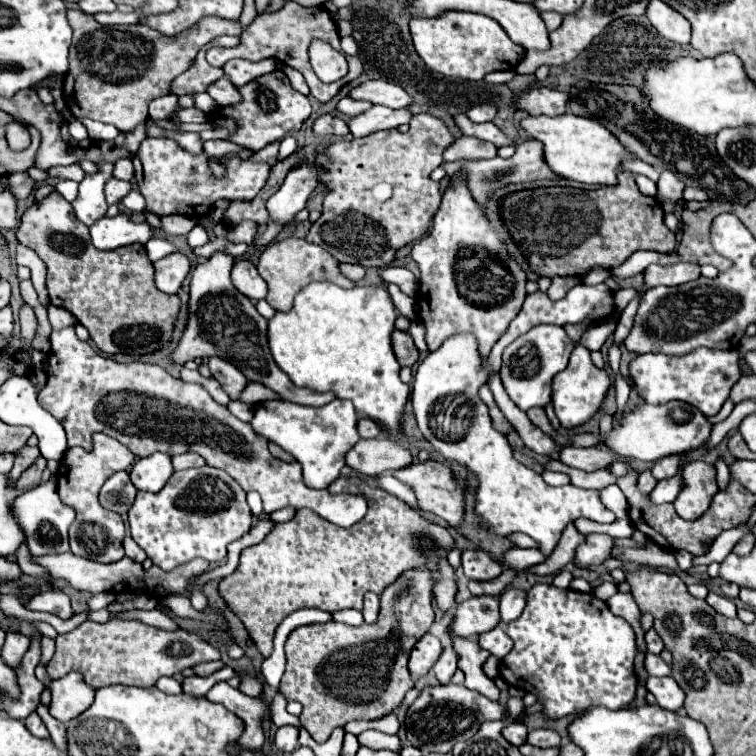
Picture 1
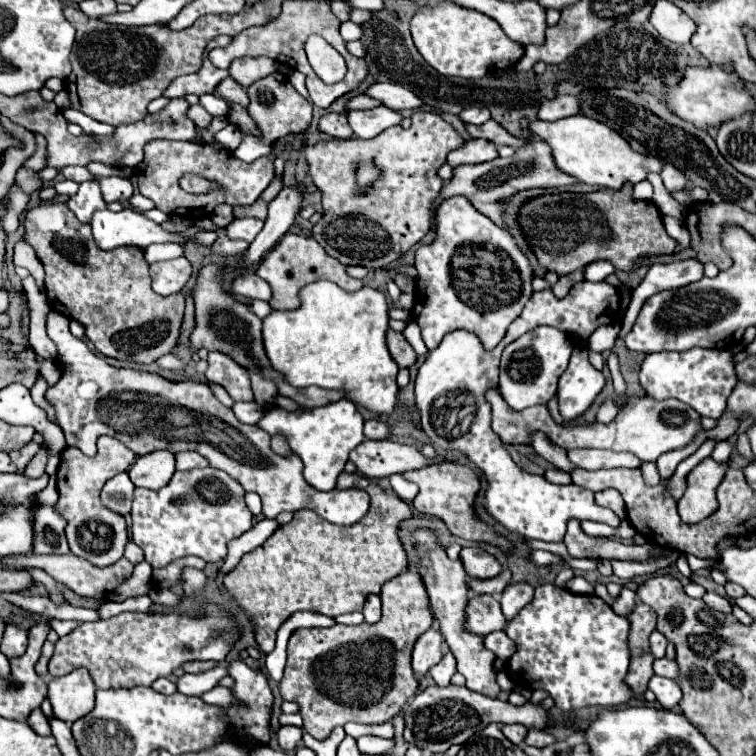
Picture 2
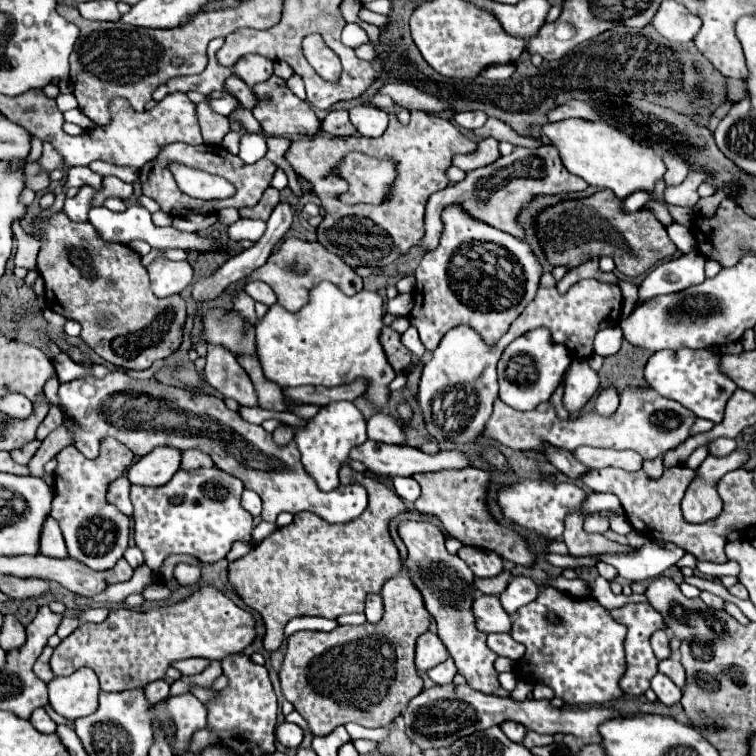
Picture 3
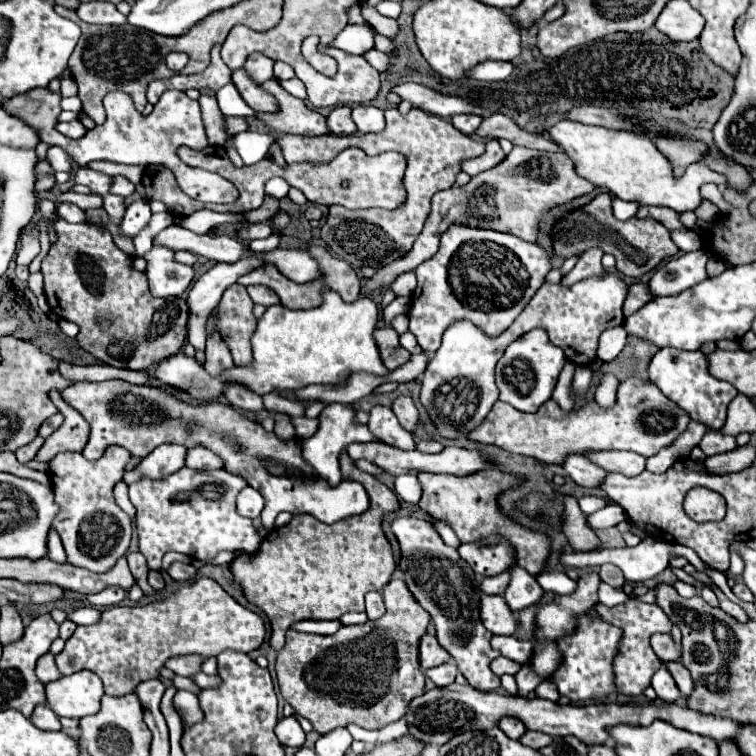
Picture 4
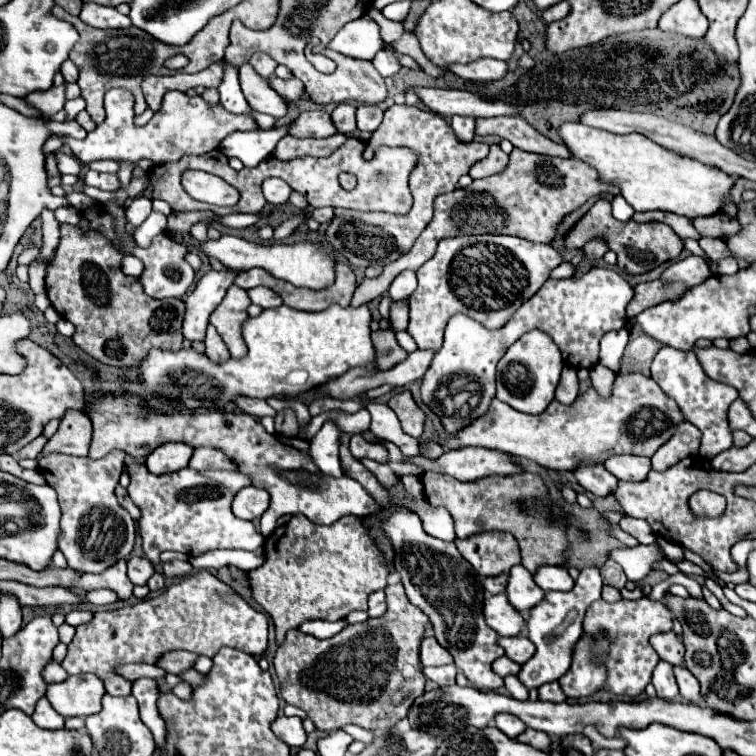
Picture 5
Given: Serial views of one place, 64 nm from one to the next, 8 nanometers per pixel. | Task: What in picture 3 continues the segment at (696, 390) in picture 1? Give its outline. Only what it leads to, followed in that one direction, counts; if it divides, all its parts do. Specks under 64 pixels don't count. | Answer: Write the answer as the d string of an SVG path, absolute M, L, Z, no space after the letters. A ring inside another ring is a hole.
M684 348L654 352L644 368L646 386L656 390L664 398L672 398L680 402L682 406L692 410L698 418L708 418L718 424L724 416L726 400L736 390L732 378L726 378L726 374L720 372L720 357L719 353L713 354L707 349Z

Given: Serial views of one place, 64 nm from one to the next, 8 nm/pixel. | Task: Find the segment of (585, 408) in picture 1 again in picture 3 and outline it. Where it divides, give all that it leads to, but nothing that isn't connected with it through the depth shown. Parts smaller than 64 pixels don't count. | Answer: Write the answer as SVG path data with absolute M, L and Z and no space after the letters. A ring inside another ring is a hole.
M574 358L564 374L564 408L574 414L584 408L584 404L598 392L600 376L594 372L586 358Z

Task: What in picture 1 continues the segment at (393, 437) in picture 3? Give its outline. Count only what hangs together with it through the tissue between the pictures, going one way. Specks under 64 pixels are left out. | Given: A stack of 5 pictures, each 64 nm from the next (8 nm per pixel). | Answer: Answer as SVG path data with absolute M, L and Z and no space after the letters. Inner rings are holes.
M360 418L358 420L358 434L360 434L360 438L376 438L380 432L382 430L380 430L380 426L374 420L370 420L370 418Z

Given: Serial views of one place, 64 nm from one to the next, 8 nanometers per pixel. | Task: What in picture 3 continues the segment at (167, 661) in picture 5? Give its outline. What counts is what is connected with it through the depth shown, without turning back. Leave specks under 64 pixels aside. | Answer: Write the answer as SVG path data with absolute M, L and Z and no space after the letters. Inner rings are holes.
M188 658L188 660L176 662L174 668L178 668L182 674L192 676L192 674L200 674L208 664L210 664L210 660L206 660L206 658Z

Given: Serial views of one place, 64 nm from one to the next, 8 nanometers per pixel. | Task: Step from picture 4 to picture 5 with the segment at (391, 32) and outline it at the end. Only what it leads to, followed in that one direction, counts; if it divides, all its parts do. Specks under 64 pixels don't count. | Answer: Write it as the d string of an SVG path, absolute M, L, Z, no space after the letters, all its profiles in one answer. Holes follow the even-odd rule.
M374 6L364 14L364 16L368 16L368 18L372 18L378 26L380 26L380 36L382 36L382 40L384 42L396 42L402 34L404 34L404 28L402 28L402 24L400 22L392 22L392 20L388 20L388 18L384 18L382 16L382 12L380 10L376 10Z

